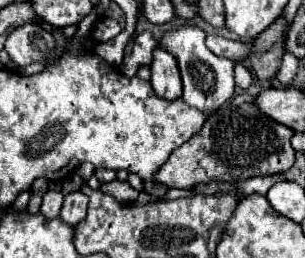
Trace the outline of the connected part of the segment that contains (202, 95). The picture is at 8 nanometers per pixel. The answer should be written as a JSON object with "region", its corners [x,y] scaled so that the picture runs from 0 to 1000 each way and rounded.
{"region":[[[593,101],[580,116],[561,116],[528,147],[528,178],[541,194],[554,194],[587,240],[587,271],[593,271],[593,302],[600,302],[600,388],[620,411],[639,411],[646,426],[666,426],[672,442],[692,442],[731,395],[744,395],[764,372],[764,264],[770,264],[770,240],[757,240],[744,225],[718,225],[692,194],[679,194],[672,124],[659,109]]]}

